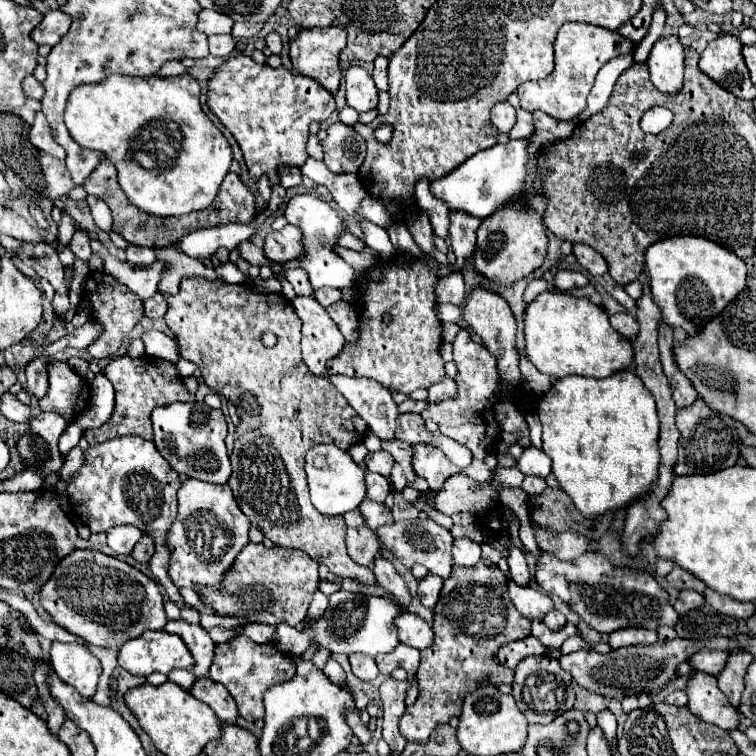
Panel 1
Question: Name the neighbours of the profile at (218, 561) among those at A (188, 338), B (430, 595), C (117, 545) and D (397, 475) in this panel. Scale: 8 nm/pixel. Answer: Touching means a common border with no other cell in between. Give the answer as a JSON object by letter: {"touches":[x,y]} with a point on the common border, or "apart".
{"A":{"touches":[238,504]},"B":"apart","C":"apart","D":"apart"}

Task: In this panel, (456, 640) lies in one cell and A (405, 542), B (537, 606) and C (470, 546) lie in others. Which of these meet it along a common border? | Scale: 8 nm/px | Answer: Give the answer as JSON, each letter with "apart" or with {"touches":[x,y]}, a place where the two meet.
{"A":{"touches":[450,573]},"B":{"touches":[514,604]},"C":{"touches":[468,566]}}

